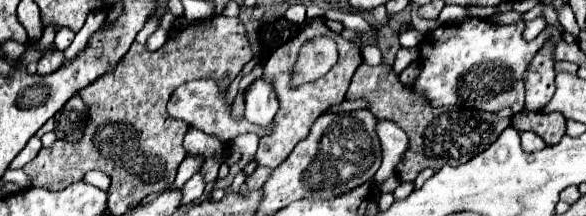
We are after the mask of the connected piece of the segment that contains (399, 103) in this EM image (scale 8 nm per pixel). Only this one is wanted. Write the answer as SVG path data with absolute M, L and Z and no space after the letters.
M361 61L359 69L355 71L355 77L351 79L351 85L347 89L347 99L365 99L369 105L369 111L379 117L393 121L399 125L407 137L409 137L409 149L405 151L401 165L397 167L397 175L401 181L415 181L419 171L431 167L439 171L445 163L447 165L461 165L467 163L477 153L485 151L499 133L511 125L511 109L505 109L501 113L481 113L475 109L447 109L447 107L431 107L423 97L413 93L411 87L401 85L397 75L393 75L389 65L377 65L371 67L365 61Z

